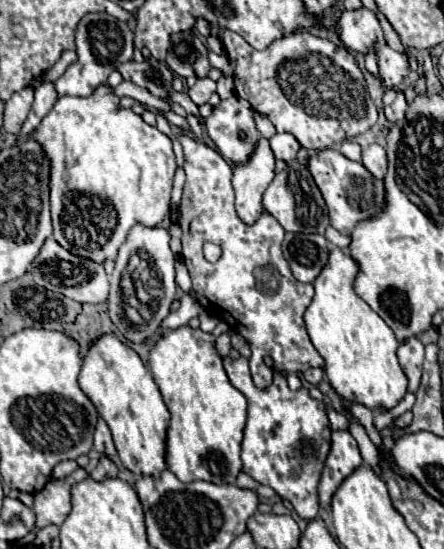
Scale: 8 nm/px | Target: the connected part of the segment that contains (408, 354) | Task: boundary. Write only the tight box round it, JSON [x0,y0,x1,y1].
[398,338,424,392]

